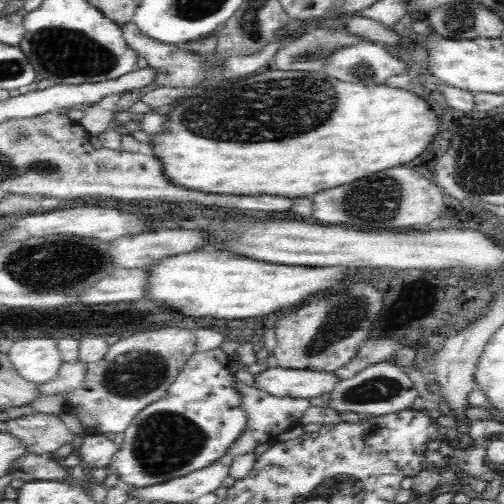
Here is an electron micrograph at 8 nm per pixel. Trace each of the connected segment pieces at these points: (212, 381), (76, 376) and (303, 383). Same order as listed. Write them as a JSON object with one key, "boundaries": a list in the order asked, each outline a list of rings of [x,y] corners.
{"boundaries":[[[[224,347],[195,352],[189,356],[166,392],[158,400],[141,409],[124,429],[120,450],[107,468],[118,476],[123,486],[144,488],[185,476],[220,460],[248,426],[248,411],[243,406],[243,393],[239,388],[241,382],[236,378],[236,370],[234,359],[224,351]]],[[[80,359],[74,362],[63,362],[60,366],[60,372],[54,380],[40,384],[41,398],[46,395],[68,395],[69,392],[74,392],[82,386],[86,370],[88,370],[88,364],[80,361]]],[[[280,365],[270,367],[254,375],[255,386],[279,397],[318,398],[330,394],[340,382],[334,372],[308,369],[284,368]]]]}

